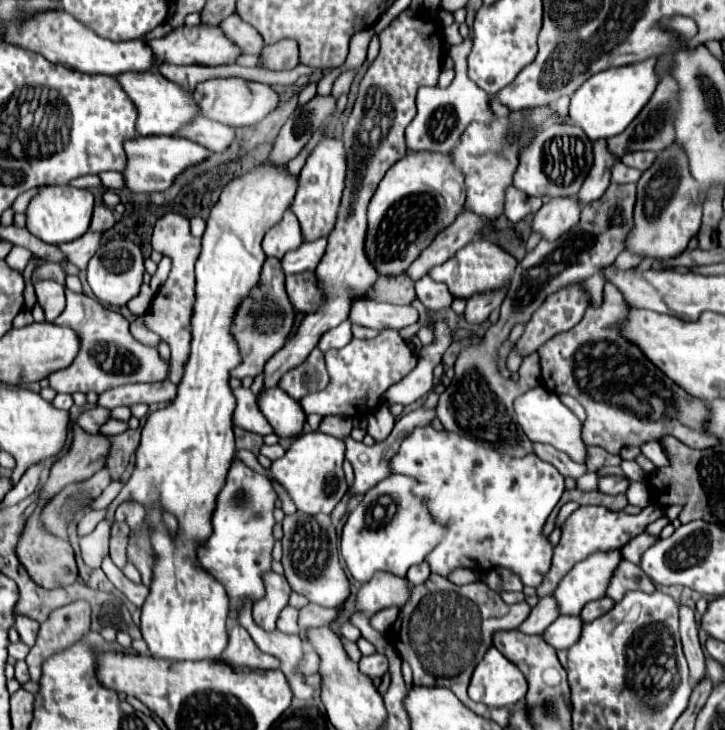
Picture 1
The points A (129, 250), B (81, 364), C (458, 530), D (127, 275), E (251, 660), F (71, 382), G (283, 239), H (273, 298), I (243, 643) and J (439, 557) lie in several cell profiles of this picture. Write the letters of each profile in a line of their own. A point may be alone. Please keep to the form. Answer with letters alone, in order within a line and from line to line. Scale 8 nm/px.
A D
B F
C J
E I
G
H

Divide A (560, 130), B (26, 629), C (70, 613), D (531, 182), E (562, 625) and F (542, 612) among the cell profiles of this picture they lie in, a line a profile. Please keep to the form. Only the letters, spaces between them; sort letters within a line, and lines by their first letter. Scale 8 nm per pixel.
A D
B
C
E
F

